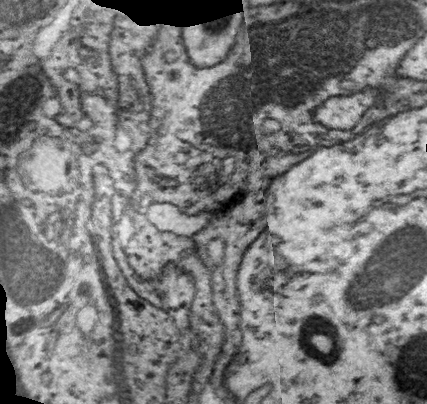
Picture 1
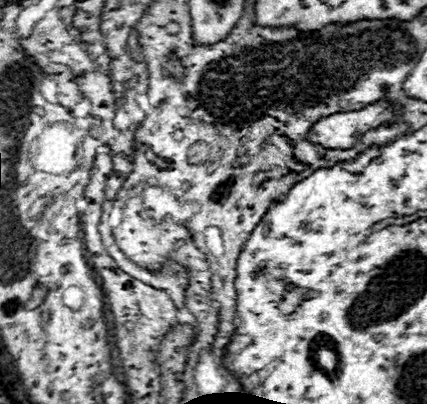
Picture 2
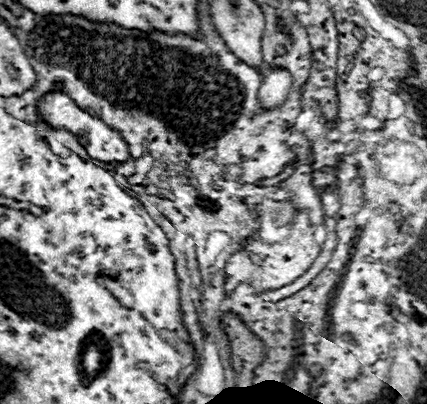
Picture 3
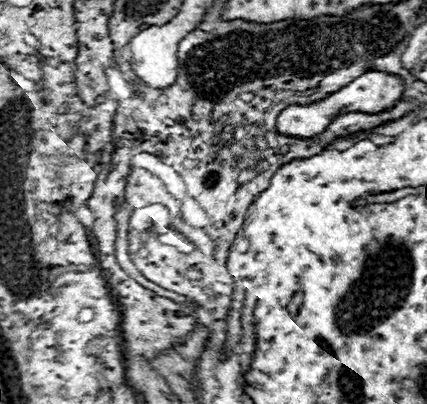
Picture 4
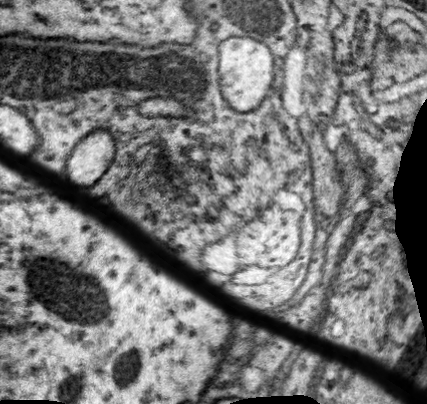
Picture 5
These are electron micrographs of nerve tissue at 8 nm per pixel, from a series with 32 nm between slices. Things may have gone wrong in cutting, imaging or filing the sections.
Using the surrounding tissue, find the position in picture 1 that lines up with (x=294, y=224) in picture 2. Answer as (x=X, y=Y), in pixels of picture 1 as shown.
(x=295, y=199)

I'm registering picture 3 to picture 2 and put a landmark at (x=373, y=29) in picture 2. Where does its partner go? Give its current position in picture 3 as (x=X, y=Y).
(x=71, y=23)

